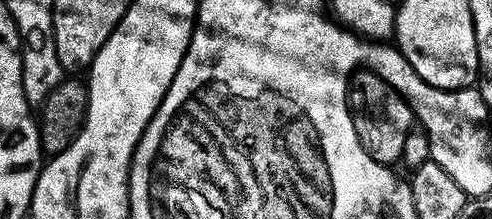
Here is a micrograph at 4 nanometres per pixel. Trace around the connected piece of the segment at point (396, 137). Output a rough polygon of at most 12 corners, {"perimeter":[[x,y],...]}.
{"perimeter":[[360,69],[349,87],[363,151],[398,164],[411,107],[380,75]]}

